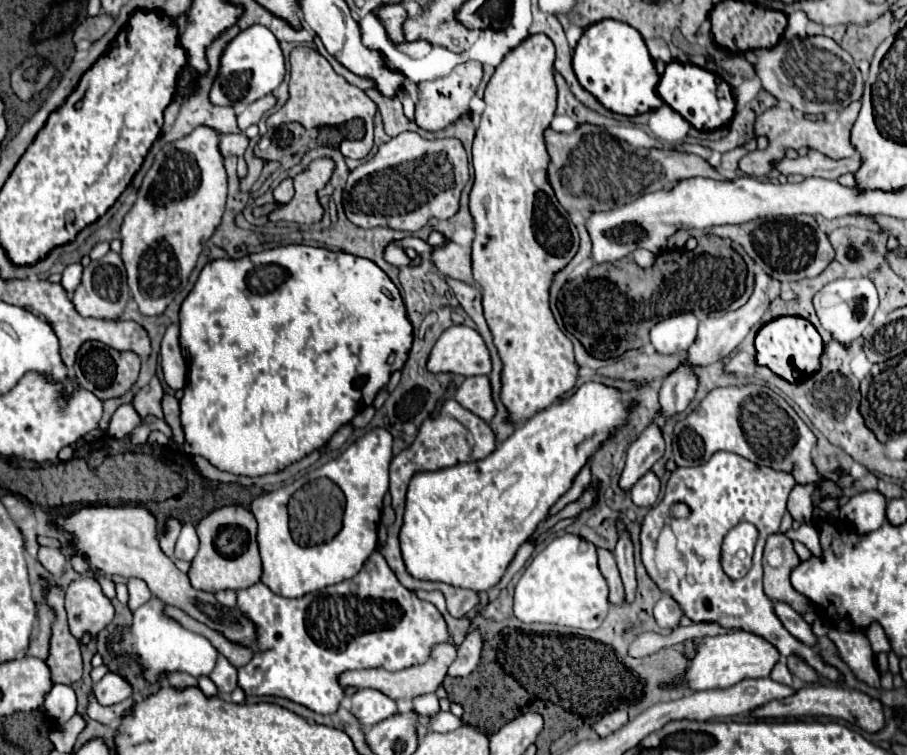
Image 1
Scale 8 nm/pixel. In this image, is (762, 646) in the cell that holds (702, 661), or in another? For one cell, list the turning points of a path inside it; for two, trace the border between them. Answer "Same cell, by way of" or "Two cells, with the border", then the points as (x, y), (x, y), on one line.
Same cell, by way of (750, 652)

